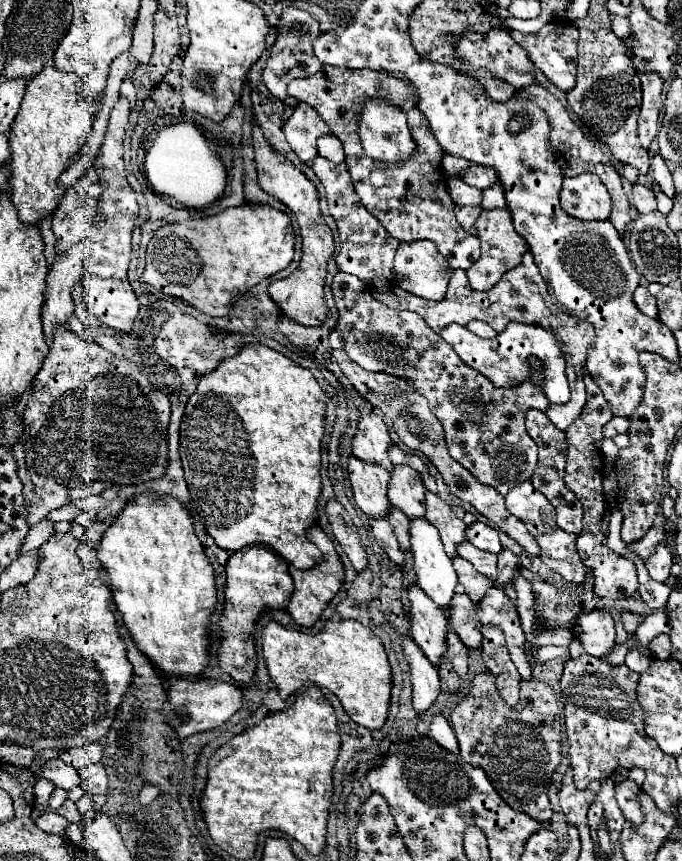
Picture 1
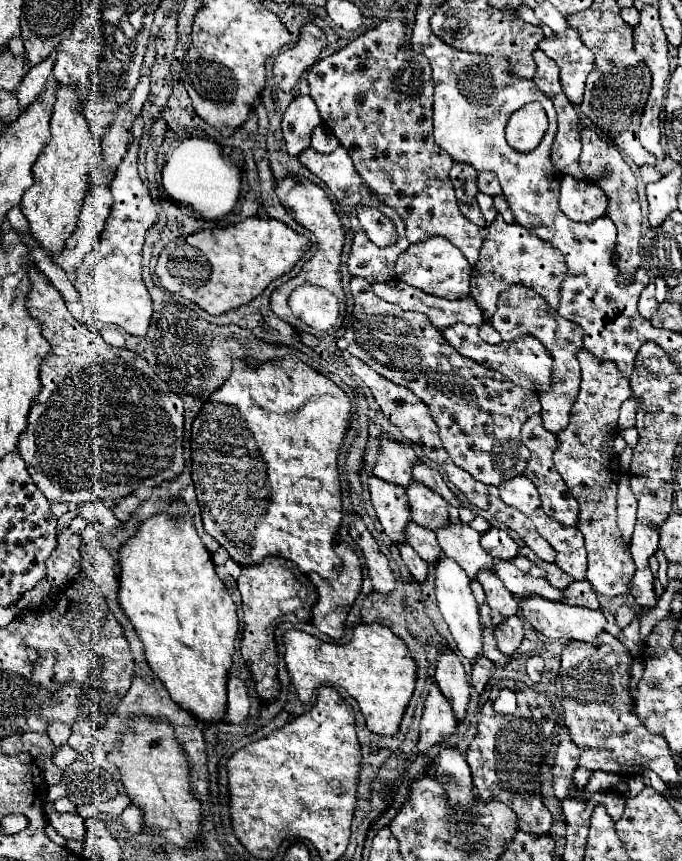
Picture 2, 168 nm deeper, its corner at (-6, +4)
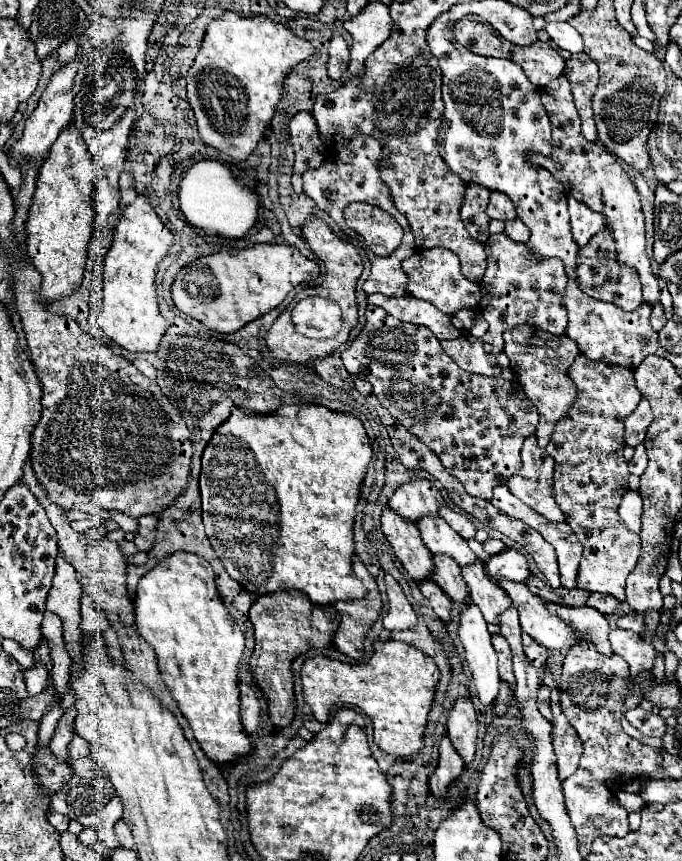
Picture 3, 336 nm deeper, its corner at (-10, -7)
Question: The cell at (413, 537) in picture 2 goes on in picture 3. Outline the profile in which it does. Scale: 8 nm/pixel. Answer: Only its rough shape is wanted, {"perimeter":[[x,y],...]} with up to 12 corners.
{"perimeter":[[434,556],[432,580],[458,604],[470,604],[462,570],[446,556]]}

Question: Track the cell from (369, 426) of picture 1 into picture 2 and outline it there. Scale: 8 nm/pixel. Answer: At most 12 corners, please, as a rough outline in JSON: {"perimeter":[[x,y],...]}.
{"perimeter":[[380,437],[372,473],[410,485],[418,461],[408,443]]}

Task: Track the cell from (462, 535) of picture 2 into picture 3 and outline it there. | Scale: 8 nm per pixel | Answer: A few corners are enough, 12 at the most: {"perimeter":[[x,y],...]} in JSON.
{"perimeter":[[480,560],[462,568],[470,598],[488,624],[512,606]]}

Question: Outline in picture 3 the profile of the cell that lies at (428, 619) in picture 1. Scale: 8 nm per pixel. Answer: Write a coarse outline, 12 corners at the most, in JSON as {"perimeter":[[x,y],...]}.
{"perimeter":[[468,698],[448,716],[448,738],[468,768],[474,760],[478,724]]}

